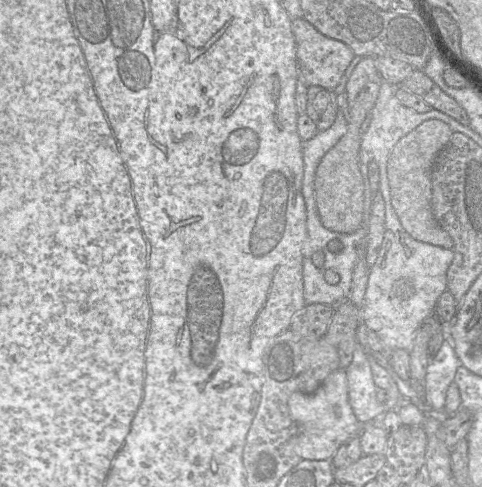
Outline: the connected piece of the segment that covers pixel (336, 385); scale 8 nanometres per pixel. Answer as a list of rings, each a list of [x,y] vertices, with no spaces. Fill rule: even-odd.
[[[339,368],[331,373],[312,394],[294,392],[288,400],[291,416],[299,427],[296,453],[307,460],[330,460],[338,448],[352,437],[360,436],[361,424],[349,403],[346,369]]]

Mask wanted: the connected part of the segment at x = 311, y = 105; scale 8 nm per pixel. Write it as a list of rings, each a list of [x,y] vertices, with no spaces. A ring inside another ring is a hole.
[[[309,86],[306,114],[313,120],[319,131],[330,128],[337,113],[337,95],[333,90],[320,86]]]

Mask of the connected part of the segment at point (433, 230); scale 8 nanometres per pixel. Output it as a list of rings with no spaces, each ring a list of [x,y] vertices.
[[[438,119],[426,120],[396,143],[387,161],[391,203],[402,227],[415,240],[445,249],[453,249],[454,242],[451,236],[439,225],[432,211],[431,170],[435,157],[448,143],[452,133],[452,129],[445,122]]]

